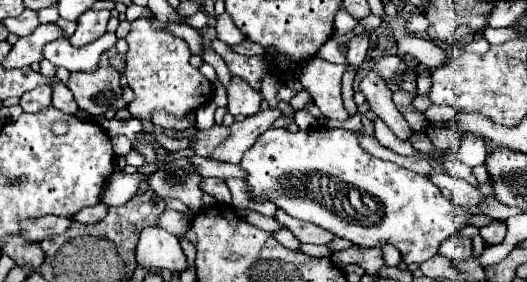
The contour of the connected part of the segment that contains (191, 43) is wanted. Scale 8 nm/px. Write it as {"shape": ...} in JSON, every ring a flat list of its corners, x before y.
{"shape":[[149,18,149,22,157,30,165,30,165,32,169,32,173,36,183,38,187,42,187,46,189,46,189,50,191,50,193,56,203,56,203,38,201,38,201,34,195,28,185,26,185,24,175,24,175,22,165,24,165,22,157,20,157,18]]}

